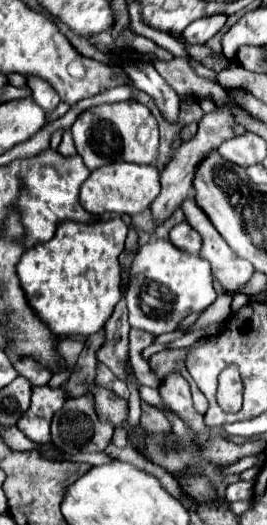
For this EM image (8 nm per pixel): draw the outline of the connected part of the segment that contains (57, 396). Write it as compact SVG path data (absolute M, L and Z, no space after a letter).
M35 386L31 396L31 406L21 416L21 422L17 422L17 428L35 444L55 446L49 434L49 424L55 410L63 406L63 402L65 402L65 392L61 388Z

